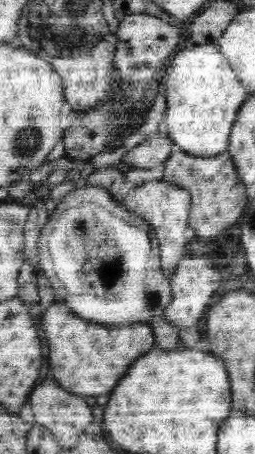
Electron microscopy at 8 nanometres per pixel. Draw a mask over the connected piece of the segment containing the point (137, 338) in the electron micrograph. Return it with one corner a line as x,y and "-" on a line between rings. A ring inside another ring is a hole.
61,303
49,307
41,323
49,341
49,367
53,371
53,377
65,391
77,395
103,395
113,391
113,387
117,387
117,379
121,379
121,375
125,375
125,371
129,369
129,363
133,363
137,355
145,355
145,351
153,349
153,331
149,325
145,323
129,327
91,325
75,317
-
139,349
143,349
143,353
139,353

